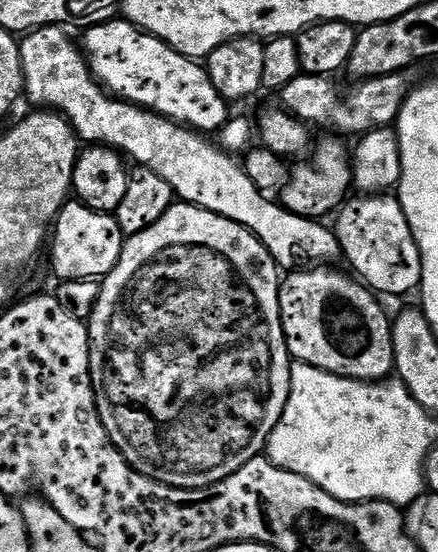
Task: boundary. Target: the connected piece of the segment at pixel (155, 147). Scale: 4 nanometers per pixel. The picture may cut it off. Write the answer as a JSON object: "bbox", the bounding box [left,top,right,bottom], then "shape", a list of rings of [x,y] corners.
{"bbox":[20,26,342,270],"shape":[[[61,26],[34,28],[20,41],[21,65],[25,75],[24,95],[27,100],[29,96],[33,106],[41,110],[60,112],[82,141],[89,140],[85,142],[93,146],[112,146],[128,157],[134,165],[155,170],[155,174],[159,174],[159,178],[163,178],[163,182],[171,186],[178,201],[194,204],[203,210],[211,210],[211,214],[219,214],[231,222],[239,222],[239,226],[251,230],[251,234],[255,234],[259,242],[263,242],[271,258],[277,263],[278,269],[297,270],[305,265],[329,266],[337,262],[333,260],[342,259],[341,244],[337,241],[336,231],[330,225],[328,228],[320,219],[295,214],[281,207],[280,203],[273,201],[272,204],[268,200],[270,197],[258,189],[248,177],[244,167],[238,161],[236,164],[233,161],[236,159],[214,141],[213,145],[209,141],[212,139],[206,138],[194,129],[179,125],[166,116],[160,116],[159,113],[148,108],[141,108],[138,104],[130,104],[127,100],[110,96],[94,80],[84,51],[78,45],[77,48],[73,45],[72,38],[64,32],[65,30]]]}

